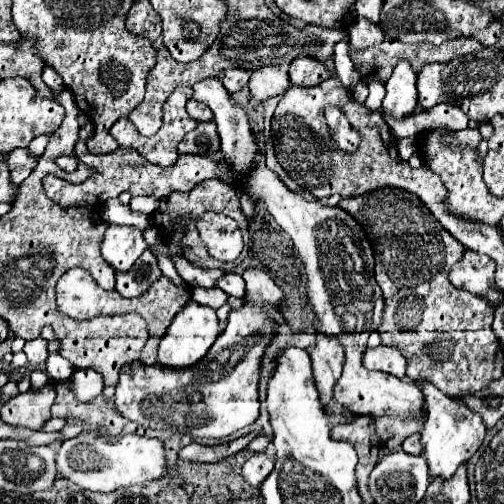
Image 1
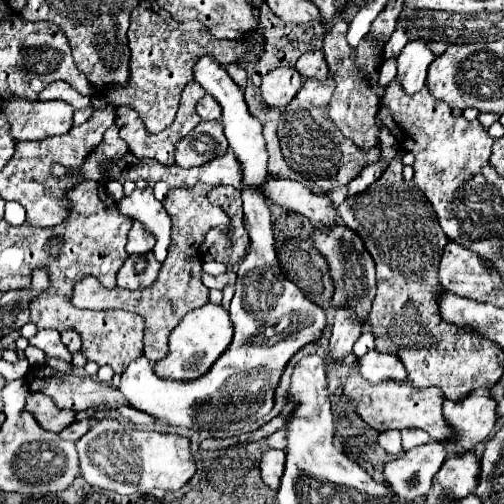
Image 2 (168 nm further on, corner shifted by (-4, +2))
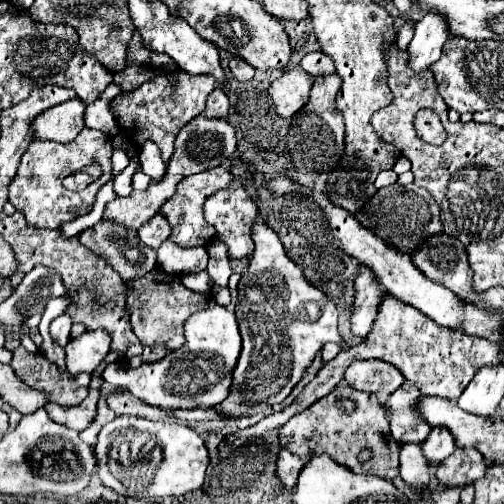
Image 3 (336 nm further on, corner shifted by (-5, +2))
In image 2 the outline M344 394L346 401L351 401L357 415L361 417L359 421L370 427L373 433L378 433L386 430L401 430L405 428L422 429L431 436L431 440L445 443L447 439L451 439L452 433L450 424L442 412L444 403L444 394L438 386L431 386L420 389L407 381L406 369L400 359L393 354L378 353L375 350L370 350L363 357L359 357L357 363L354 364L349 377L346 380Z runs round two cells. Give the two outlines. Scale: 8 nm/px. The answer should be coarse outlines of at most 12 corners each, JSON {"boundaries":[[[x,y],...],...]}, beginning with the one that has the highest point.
{"boundaries":[[[370,350],[358,358],[361,377],[372,384],[407,380],[393,354]],[[357,363],[344,386],[373,433],[415,428],[451,439],[438,386],[372,384]]]}

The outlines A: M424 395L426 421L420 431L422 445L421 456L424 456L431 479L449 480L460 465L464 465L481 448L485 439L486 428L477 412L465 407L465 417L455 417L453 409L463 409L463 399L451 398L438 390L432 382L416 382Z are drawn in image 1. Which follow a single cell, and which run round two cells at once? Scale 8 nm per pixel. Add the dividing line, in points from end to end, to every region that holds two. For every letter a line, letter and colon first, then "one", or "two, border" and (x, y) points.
A: one

